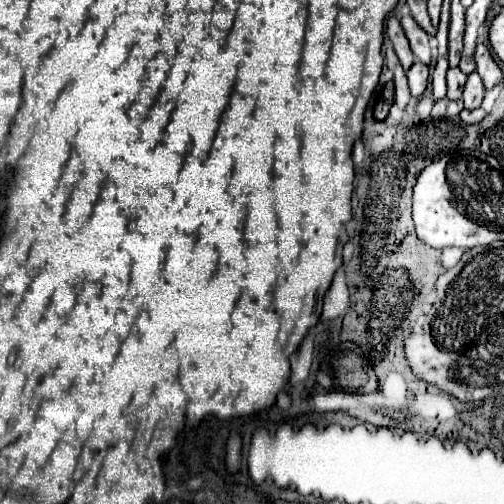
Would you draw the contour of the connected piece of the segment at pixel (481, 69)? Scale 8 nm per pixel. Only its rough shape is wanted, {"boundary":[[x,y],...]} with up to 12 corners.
{"boundary":[[483,44],[475,62],[485,90],[503,80],[501,68]]}

